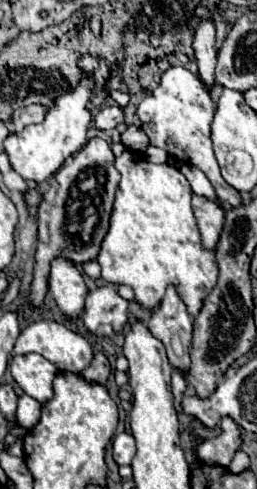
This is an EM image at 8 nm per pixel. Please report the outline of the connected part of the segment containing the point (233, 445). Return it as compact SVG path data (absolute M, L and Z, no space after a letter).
M224 417L220 423L220 435L214 439L203 441L197 448L197 458L208 465L222 465L228 468L234 453L240 449L240 427L230 419Z

